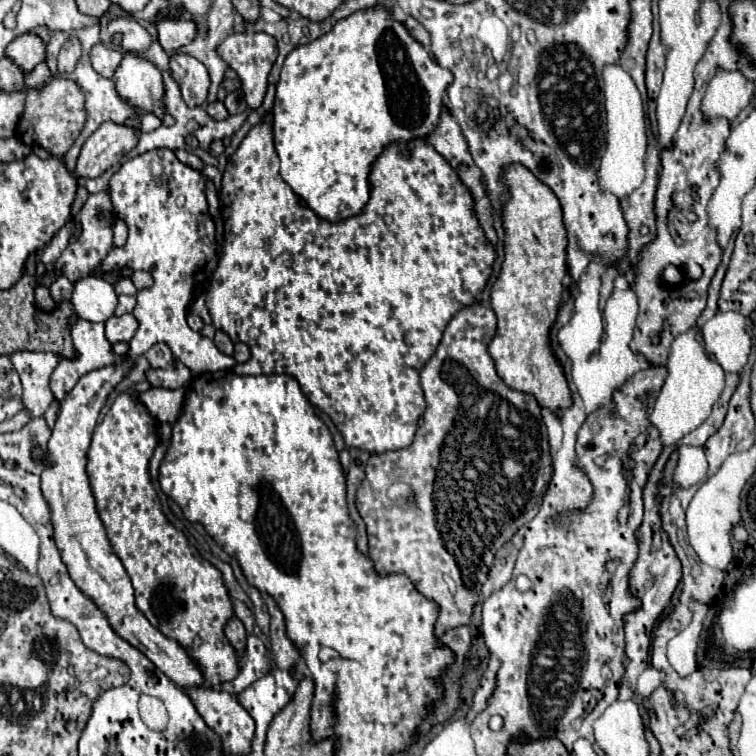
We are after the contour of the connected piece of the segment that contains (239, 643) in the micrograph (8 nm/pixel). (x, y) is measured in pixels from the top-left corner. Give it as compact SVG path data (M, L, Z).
M232 617L226 627L224 627L224 633L226 633L226 639L232 643L234 651L238 657L246 655L246 631L244 631L244 625L240 619Z

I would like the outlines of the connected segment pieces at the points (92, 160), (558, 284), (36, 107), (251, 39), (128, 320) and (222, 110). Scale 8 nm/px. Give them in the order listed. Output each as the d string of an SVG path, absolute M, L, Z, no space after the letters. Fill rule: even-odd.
M114 121L102 123L84 143L74 175L76 177L102 175L108 167L120 163L122 157L126 157L138 145L138 139L140 139L140 129L136 127Z
M512 165L506 169L510 199L504 205L506 257L498 281L492 287L492 309L498 317L498 331L488 345L502 381L522 393L536 397L542 409L558 413L572 407L572 393L564 375L564 367L556 359L550 345L550 329L556 323L564 297L566 263L566 227L562 207L526 167Z
M52 77L44 87L28 89L24 113L16 127L16 137L28 147L40 145L52 155L64 155L72 147L78 133L82 131L84 121L86 121L84 95L80 87L70 79Z
M232 33L218 45L216 51L242 79L242 91L244 91L248 109L258 109L264 101L266 87L268 87L268 75L270 75L270 69L278 55L276 39L266 33L252 33L252 35L250 33Z
M124 313L120 317L112 315L106 321L106 339L110 343L118 343L118 341L130 343L130 339L138 331L138 327L140 327L140 323L138 323L138 319L132 313Z
M222 101L208 103L208 105L206 105L206 111L208 111L208 115L212 115L214 119L226 119L226 117L228 117L228 111L226 111L226 107L224 107Z

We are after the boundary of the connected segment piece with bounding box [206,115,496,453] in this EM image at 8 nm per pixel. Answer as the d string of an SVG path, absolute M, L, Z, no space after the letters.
M264 117L264 123L252 127L252 131L246 135L246 139L240 143L238 151L228 161L228 167L224 171L222 179L222 219L224 219L224 247L222 247L222 259L218 261L218 269L212 277L212 283L208 287L208 299L206 305L210 309L214 327L230 335L232 341L248 343L252 357L246 363L238 363L234 367L234 373L238 375L290 375L300 383L302 393L308 397L308 401L322 409L338 427L348 447L364 449L368 453L382 453L382 451L394 451L410 447L414 441L414 433L418 427L418 419L424 413L426 401L420 391L420 367L434 355L440 335L444 327L450 323L450 319L464 307L470 307L478 301L482 289L486 287L492 265L496 261L496 251L486 239L480 221L474 211L474 197L470 189L460 181L458 173L448 165L448 161L426 141L416 139L408 145L390 145L384 149L384 153L376 159L370 173L372 183L372 195L362 215L344 219L340 223L328 223L326 219L320 219L280 177L280 159L274 151L272 143L272 117Z

